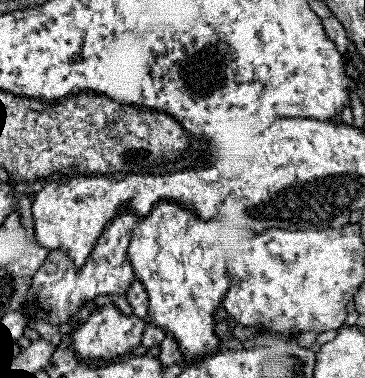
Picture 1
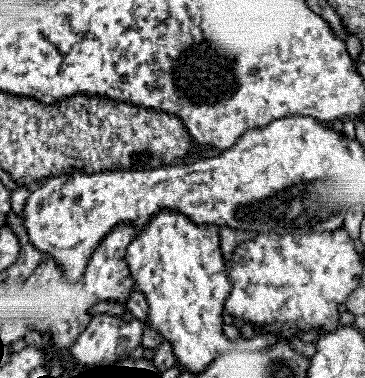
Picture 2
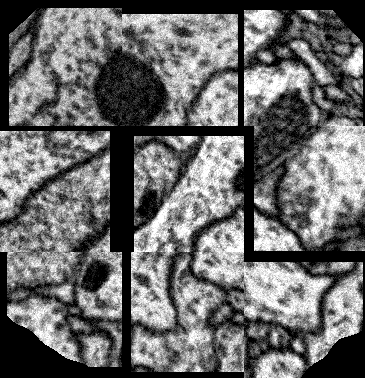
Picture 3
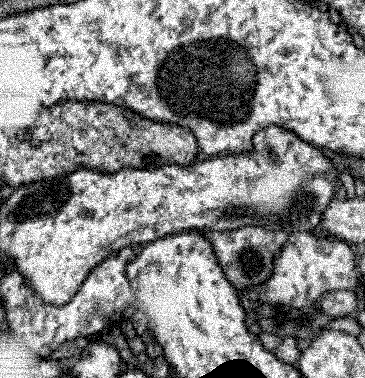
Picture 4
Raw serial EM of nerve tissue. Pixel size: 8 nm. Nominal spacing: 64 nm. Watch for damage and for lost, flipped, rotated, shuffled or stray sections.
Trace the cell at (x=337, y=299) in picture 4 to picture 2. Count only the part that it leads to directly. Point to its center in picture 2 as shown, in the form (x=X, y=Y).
(x=360, y=302)

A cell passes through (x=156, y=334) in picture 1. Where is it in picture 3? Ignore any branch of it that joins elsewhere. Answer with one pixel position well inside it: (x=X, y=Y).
(x=256, y=330)

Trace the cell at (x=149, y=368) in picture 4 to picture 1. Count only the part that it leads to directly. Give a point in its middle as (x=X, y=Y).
(x=170, y=354)

